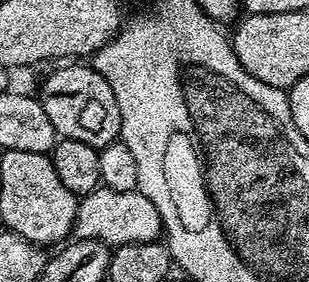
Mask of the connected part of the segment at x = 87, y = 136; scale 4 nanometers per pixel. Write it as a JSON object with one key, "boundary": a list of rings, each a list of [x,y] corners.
{"boundary":[[[64,64],[61,70],[56,70],[40,86],[38,97],[46,116],[50,116],[50,124],[54,124],[57,135],[60,138],[70,140],[82,140],[82,144],[90,144],[95,150],[101,150],[117,141],[120,136],[122,116],[118,112],[118,100],[114,96],[114,88],[106,84],[106,80],[97,72],[92,64]]]}

